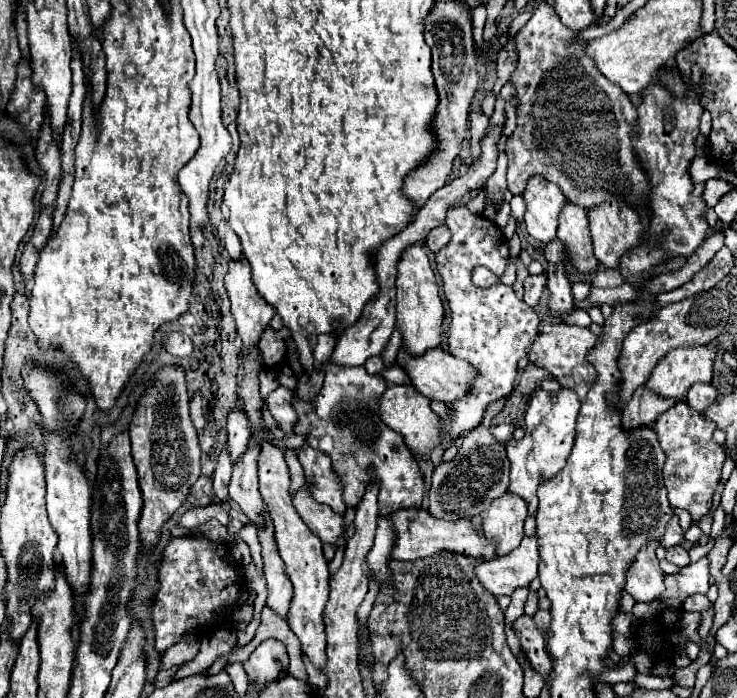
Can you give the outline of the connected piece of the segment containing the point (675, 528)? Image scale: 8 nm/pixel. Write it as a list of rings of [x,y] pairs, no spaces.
[[[672,516],[670,518],[670,524],[666,524],[666,532],[662,536],[660,546],[662,548],[670,548],[670,546],[676,546],[680,542],[682,542],[682,532],[680,532],[680,526],[678,526],[678,518]]]

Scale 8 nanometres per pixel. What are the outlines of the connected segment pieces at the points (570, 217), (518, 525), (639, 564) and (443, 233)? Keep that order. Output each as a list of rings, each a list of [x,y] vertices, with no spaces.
[[[566,200],[562,214],[558,216],[558,238],[566,244],[566,252],[570,262],[578,268],[578,272],[590,276],[598,268],[598,260],[592,252],[592,238],[588,232],[586,210],[578,204],[570,204]]]
[[[506,492],[504,496],[492,500],[490,508],[482,512],[480,522],[486,538],[496,544],[498,556],[506,556],[524,538],[524,520],[528,514],[528,504],[520,496]]]
[[[650,540],[642,552],[634,558],[626,572],[626,586],[624,590],[636,598],[636,602],[652,602],[664,592],[664,572],[658,566],[654,550],[658,544]]]
[[[436,226],[436,228],[432,228],[430,230],[430,234],[426,236],[426,248],[430,250],[430,252],[438,252],[438,250],[442,250],[446,244],[450,242],[450,230],[446,228],[446,226]]]

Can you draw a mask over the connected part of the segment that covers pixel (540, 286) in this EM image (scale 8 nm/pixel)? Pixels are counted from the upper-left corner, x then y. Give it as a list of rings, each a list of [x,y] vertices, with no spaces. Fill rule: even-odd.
[[[540,274],[540,276],[528,276],[526,280],[524,280],[524,302],[528,304],[528,306],[536,306],[538,304],[538,300],[540,300],[540,296],[542,296],[542,292],[544,292],[544,288],[546,288],[546,276],[544,274]]]

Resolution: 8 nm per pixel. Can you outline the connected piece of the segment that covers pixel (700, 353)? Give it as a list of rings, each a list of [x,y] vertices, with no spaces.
[[[716,344],[696,348],[674,348],[652,370],[646,386],[666,398],[684,398],[696,382],[710,382],[716,358]]]

